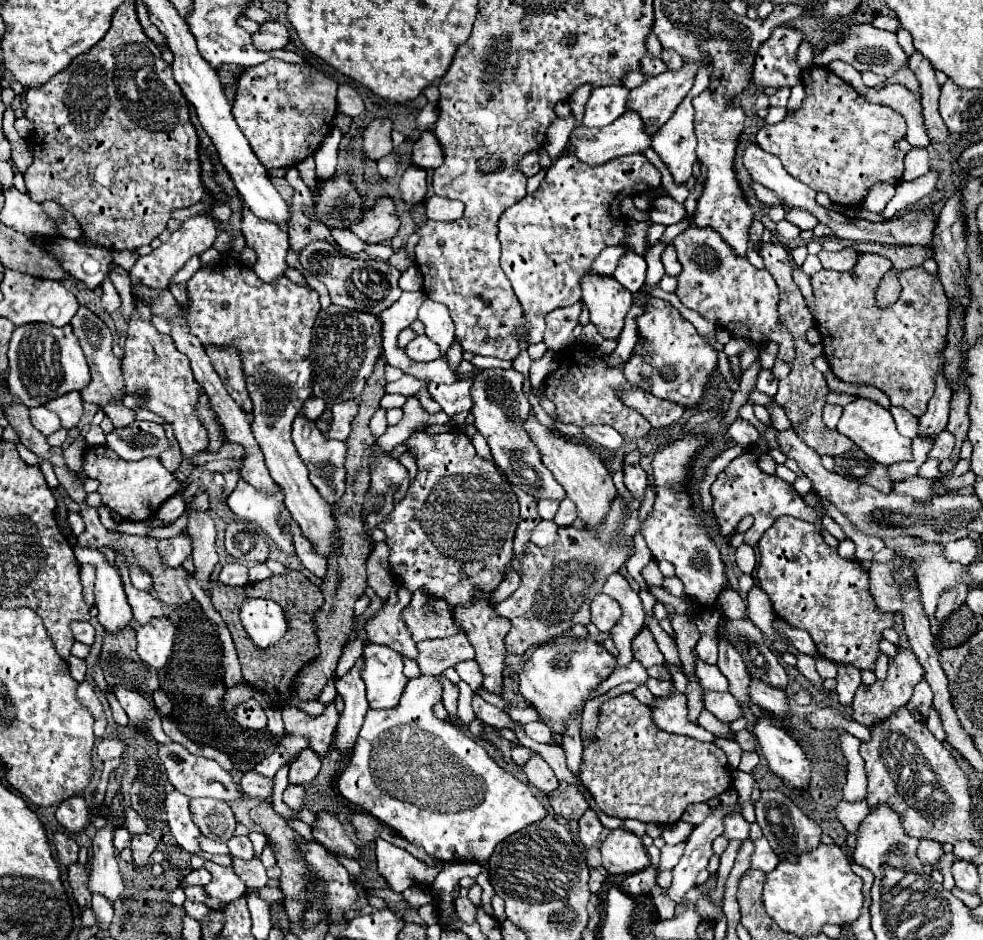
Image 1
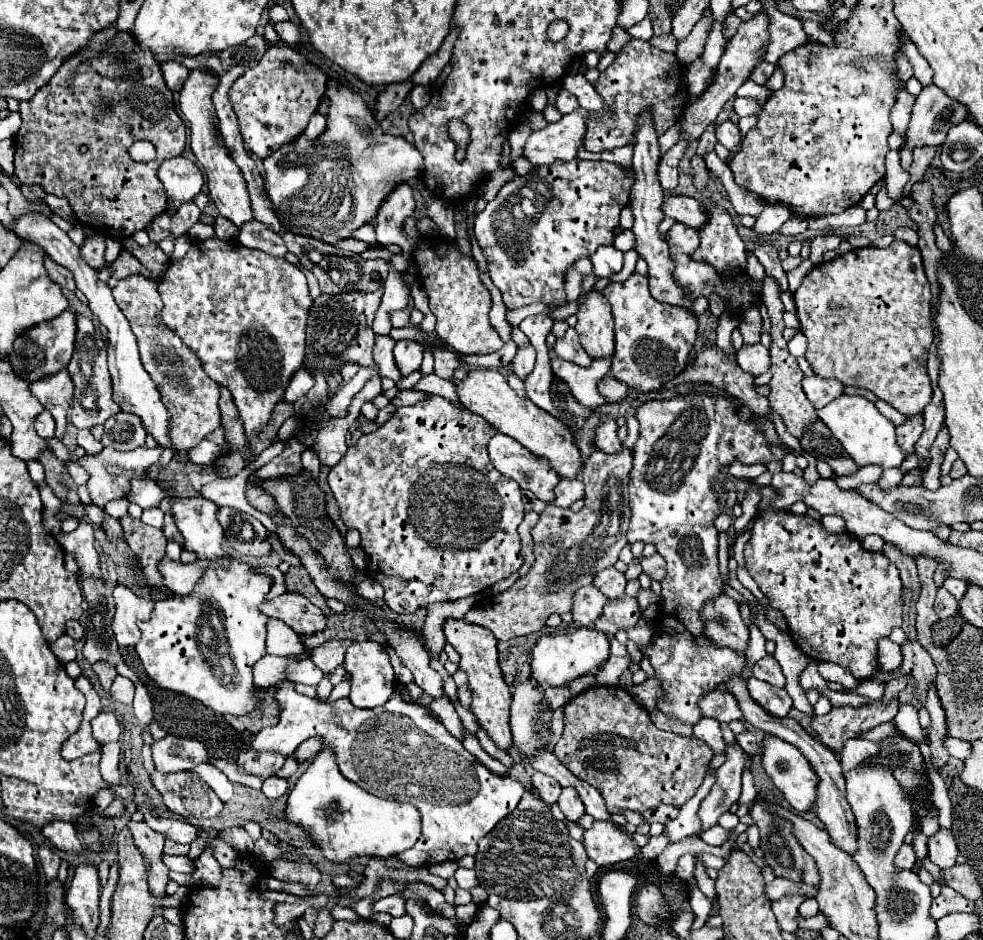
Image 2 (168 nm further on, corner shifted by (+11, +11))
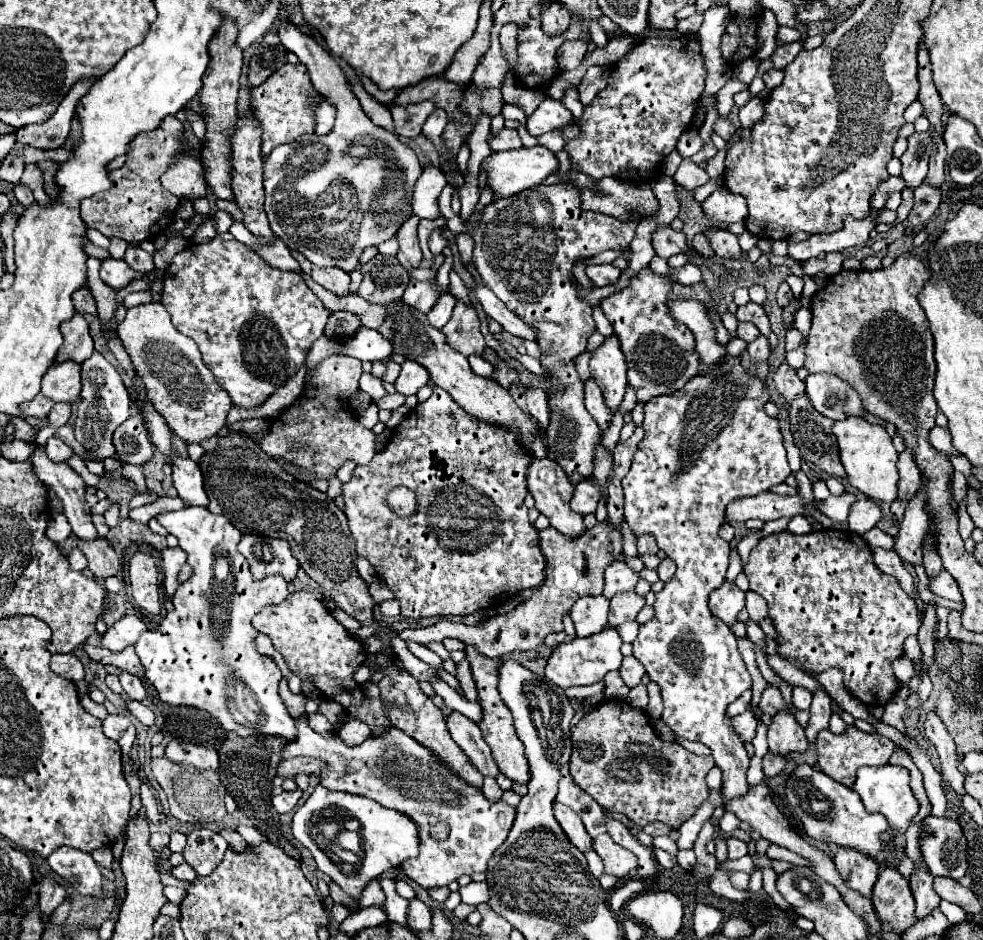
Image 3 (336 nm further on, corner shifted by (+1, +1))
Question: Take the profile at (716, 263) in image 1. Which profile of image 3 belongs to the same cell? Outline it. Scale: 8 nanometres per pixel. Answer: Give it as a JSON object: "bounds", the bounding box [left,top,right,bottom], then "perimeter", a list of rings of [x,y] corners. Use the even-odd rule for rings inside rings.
{"bounds":[692,234,714,258],"perimeter":[[[696,234],[696,236],[694,236],[692,246],[694,246],[694,248],[696,248],[696,252],[704,258],[714,256],[714,251],[710,245],[710,240],[708,240],[704,234]]]}

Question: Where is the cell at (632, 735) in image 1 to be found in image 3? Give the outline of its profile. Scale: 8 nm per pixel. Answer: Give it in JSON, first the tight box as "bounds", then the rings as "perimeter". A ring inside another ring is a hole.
{"bounds":[570,700,714,828],"perimeter":[[[606,700],[572,728],[572,758],[570,758],[570,774],[574,782],[590,794],[600,806],[620,812],[634,820],[640,828],[650,822],[662,822],[670,828],[678,828],[684,824],[698,806],[708,798],[706,774],[714,768],[712,756],[696,756],[684,750],[678,742],[660,740],[646,716],[646,712],[632,708],[624,700]]]}

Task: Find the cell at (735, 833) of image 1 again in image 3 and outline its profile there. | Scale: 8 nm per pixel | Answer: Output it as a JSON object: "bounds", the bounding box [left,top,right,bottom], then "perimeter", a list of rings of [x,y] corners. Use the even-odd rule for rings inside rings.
{"bounds":[718,812,740,832],"perimeter":[[[724,812],[724,816],[720,818],[718,826],[720,826],[722,832],[732,832],[732,830],[736,830],[740,826],[740,820],[732,812]]]}

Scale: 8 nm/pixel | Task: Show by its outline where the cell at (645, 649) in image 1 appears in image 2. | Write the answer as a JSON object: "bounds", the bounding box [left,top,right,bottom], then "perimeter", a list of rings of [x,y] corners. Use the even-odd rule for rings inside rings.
{"bounds":[596,596,642,636],"perimeter":[[[624,596],[620,602],[608,602],[604,606],[604,612],[596,620],[596,630],[604,632],[606,636],[614,636],[618,630],[630,630],[638,624],[642,612],[638,608],[636,598]]]}

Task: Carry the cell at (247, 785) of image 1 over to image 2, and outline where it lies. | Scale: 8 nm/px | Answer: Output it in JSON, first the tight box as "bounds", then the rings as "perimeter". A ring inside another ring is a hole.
{"bounds":[238,750,286,780],"perimeter":[[[244,750],[238,754],[238,770],[250,776],[258,776],[262,780],[270,778],[276,774],[276,770],[282,768],[286,756],[282,754],[268,754],[268,752],[254,752],[254,750]]]}

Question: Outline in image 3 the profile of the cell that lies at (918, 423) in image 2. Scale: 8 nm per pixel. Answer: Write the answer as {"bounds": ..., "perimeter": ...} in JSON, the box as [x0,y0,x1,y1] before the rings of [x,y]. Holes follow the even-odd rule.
{"bounds":[898,450,922,500],"perimeter":[[[904,450],[898,458],[898,500],[912,500],[918,494],[918,488],[922,484],[918,466],[914,464],[914,456],[910,450]]]}

